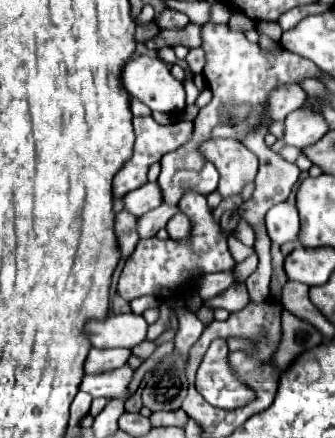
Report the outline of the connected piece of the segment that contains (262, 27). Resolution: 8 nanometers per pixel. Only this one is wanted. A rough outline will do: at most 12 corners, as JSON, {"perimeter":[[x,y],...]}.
{"perimeter":[[257,23],[256,30],[279,42],[283,33],[278,23]]}

